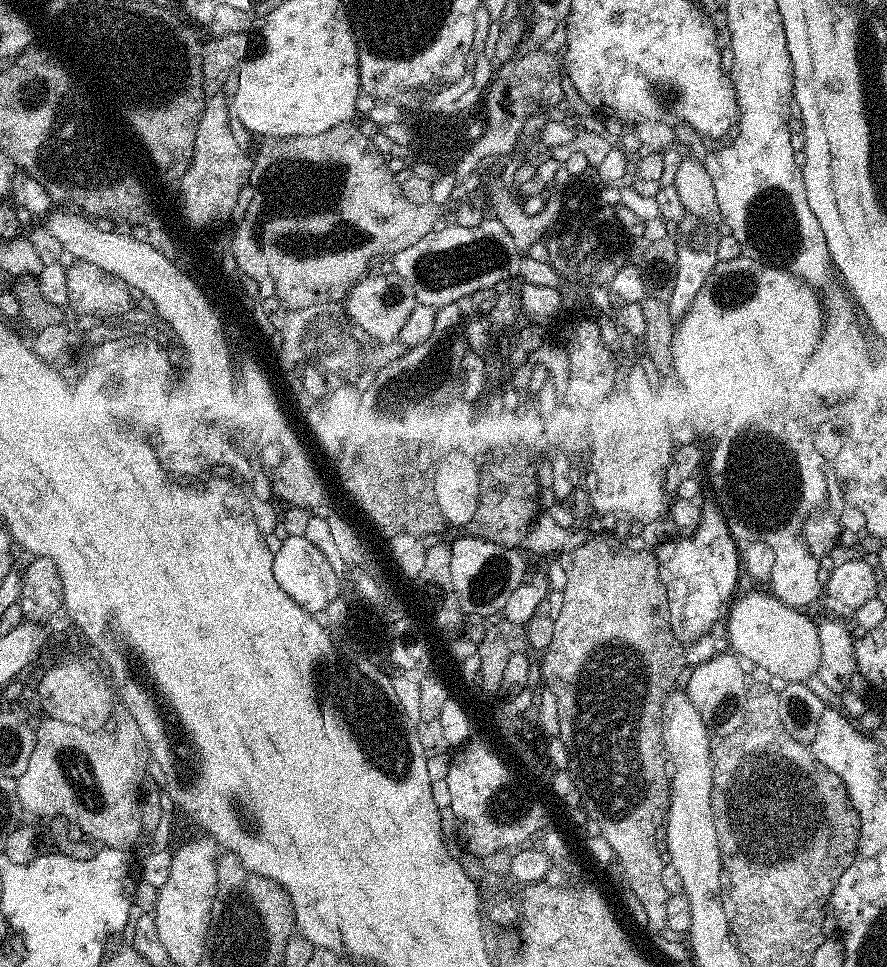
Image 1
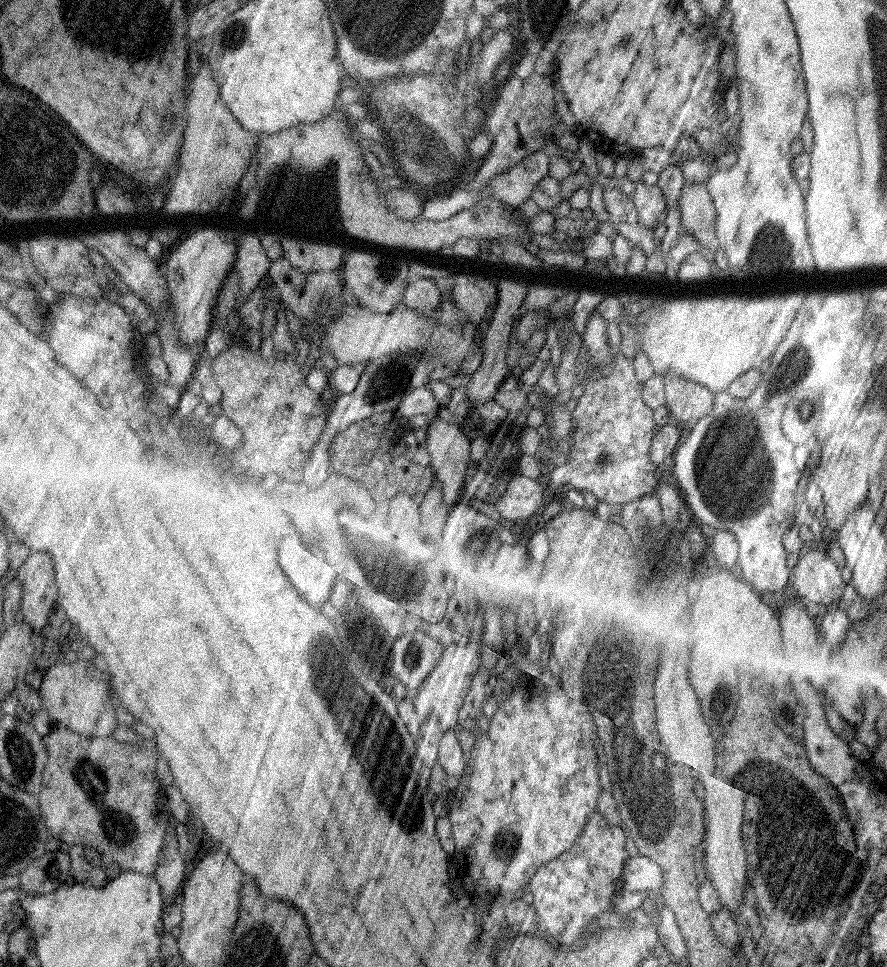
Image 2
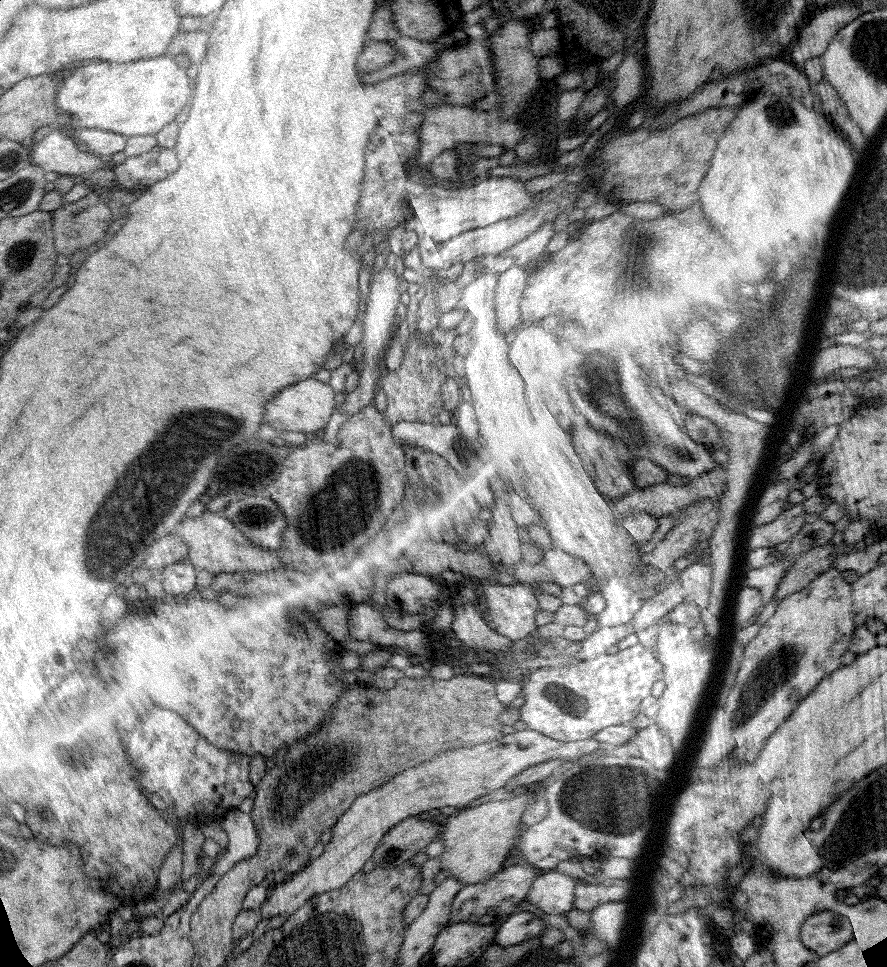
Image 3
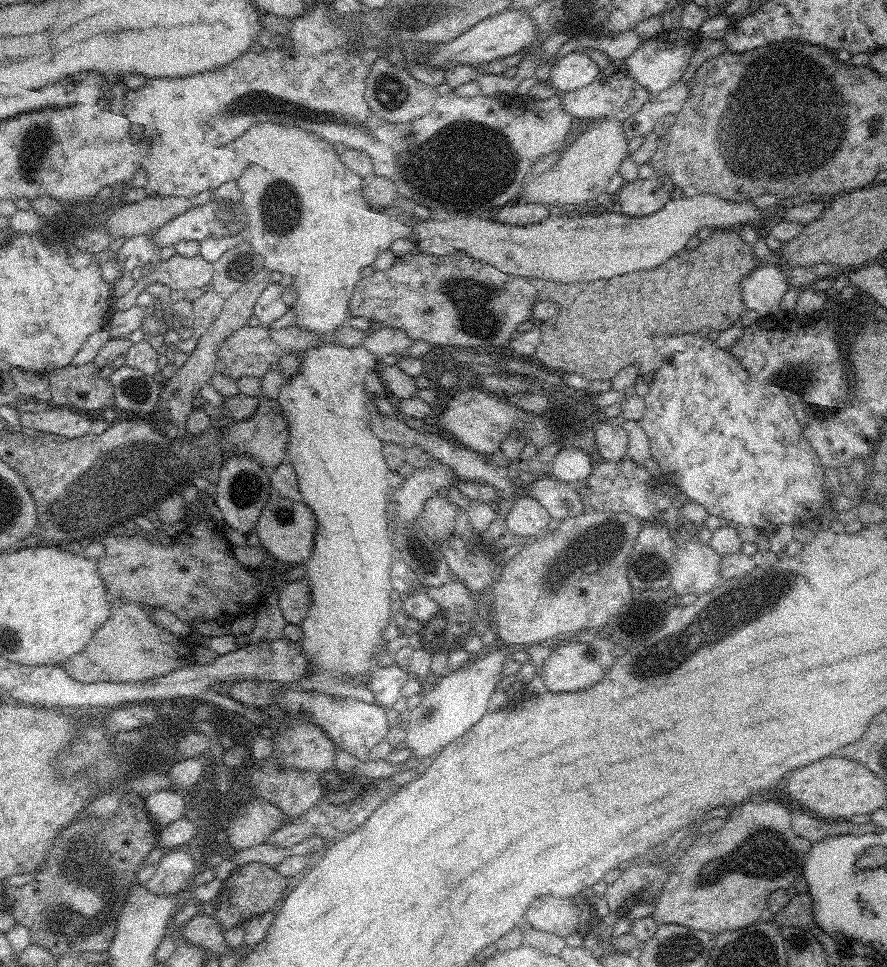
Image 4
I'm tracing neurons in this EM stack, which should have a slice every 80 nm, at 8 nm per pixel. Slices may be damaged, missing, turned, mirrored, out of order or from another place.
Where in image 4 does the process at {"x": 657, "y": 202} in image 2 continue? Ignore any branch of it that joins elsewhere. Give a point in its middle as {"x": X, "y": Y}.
{"x": 178, "y": 273}

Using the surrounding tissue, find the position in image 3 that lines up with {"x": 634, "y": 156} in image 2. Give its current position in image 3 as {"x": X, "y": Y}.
{"x": 823, "y": 500}

